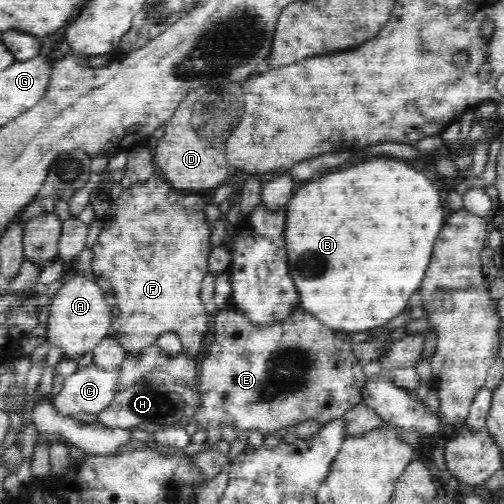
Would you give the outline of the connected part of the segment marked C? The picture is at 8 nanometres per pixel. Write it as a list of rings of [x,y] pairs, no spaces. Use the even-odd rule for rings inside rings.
[[[89,365],[68,375],[62,390],[55,396],[56,408],[68,417],[83,412],[102,412],[115,395],[115,372],[106,372]]]

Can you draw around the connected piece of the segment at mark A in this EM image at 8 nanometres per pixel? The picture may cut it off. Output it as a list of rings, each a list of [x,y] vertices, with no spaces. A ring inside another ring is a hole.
[[[72,276],[49,302],[45,341],[52,348],[62,350],[63,360],[78,362],[86,352],[90,352],[101,340],[106,339],[112,320],[110,304],[97,283],[86,277]]]

